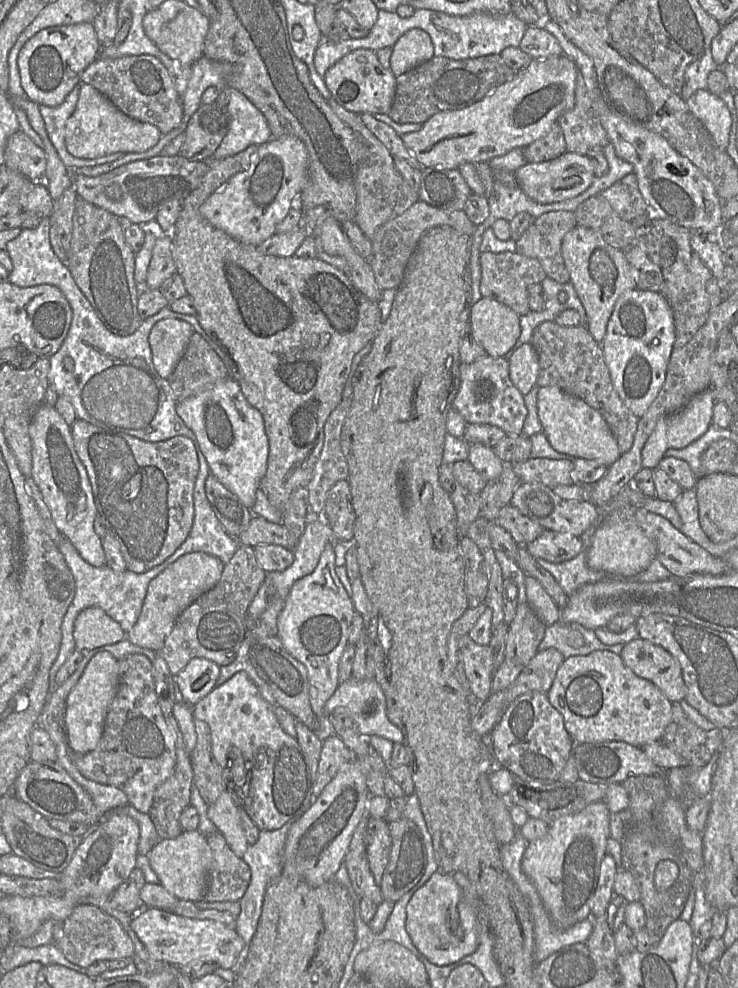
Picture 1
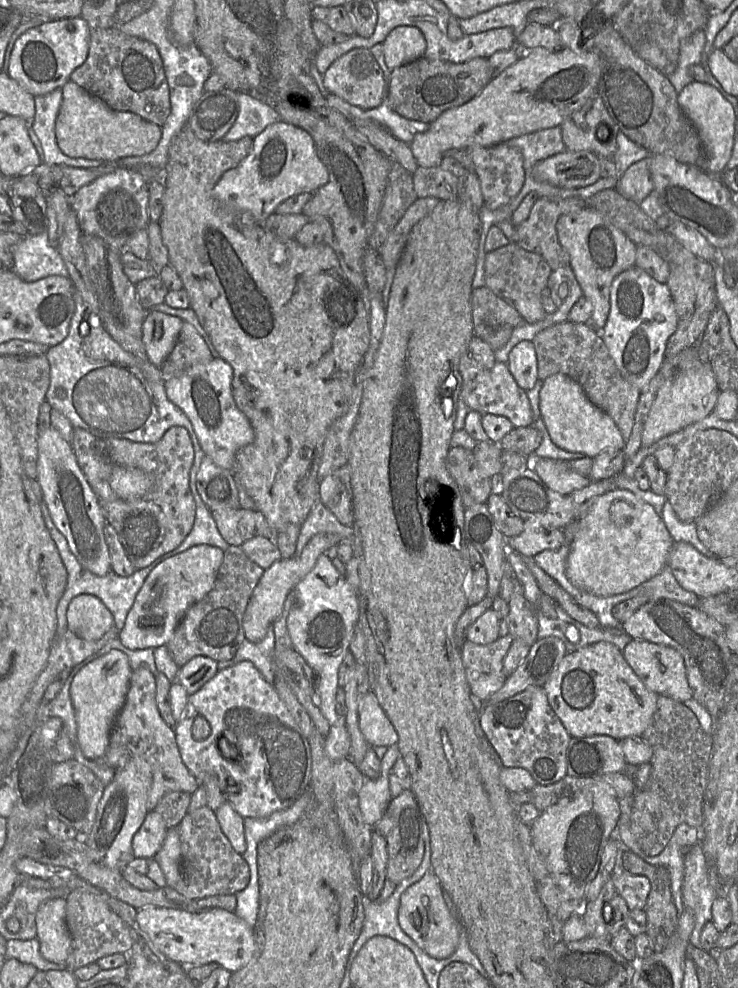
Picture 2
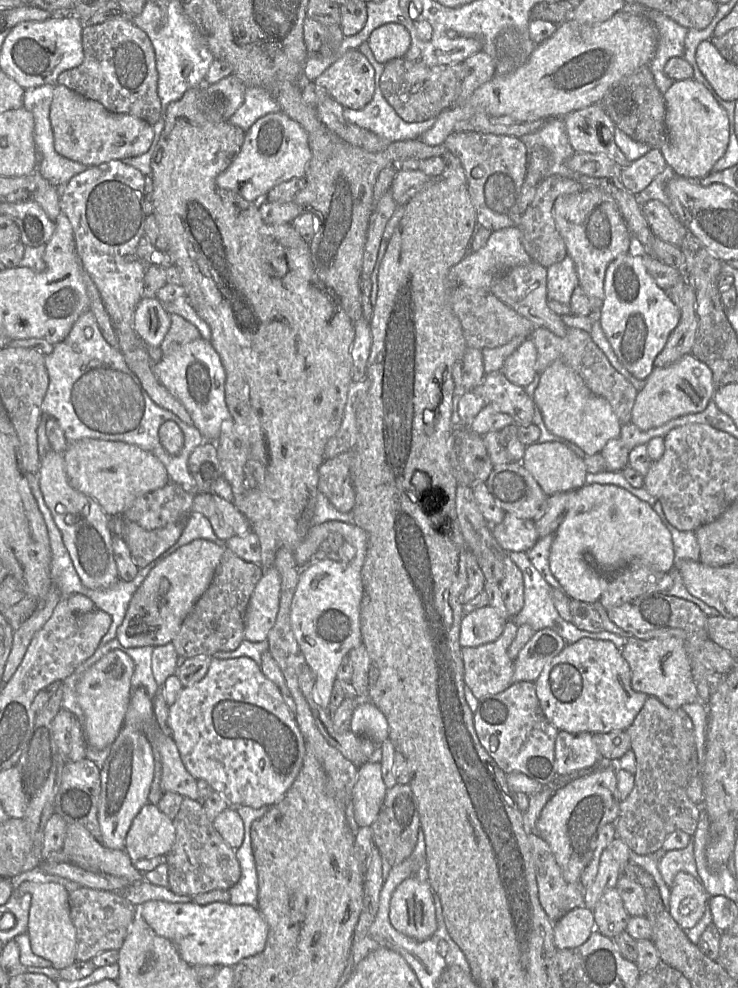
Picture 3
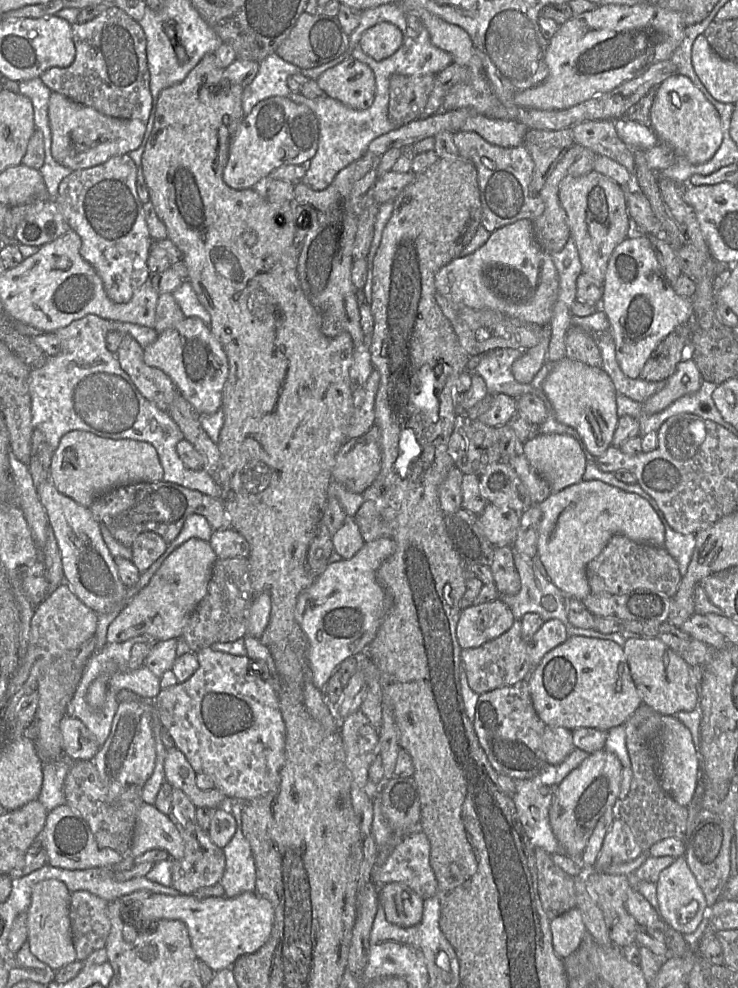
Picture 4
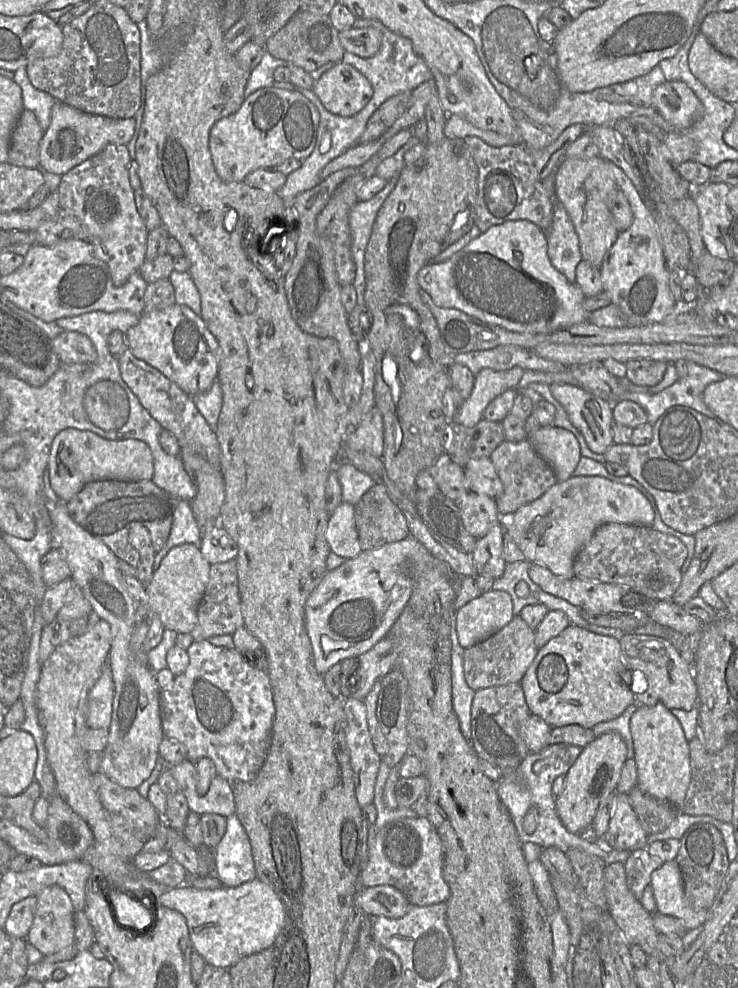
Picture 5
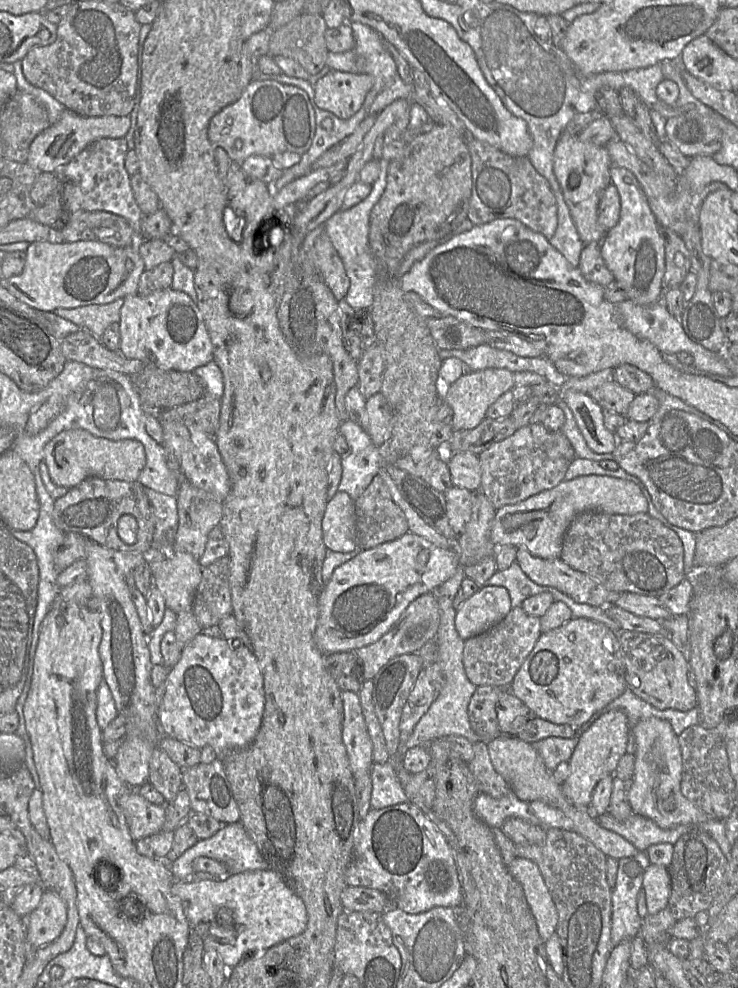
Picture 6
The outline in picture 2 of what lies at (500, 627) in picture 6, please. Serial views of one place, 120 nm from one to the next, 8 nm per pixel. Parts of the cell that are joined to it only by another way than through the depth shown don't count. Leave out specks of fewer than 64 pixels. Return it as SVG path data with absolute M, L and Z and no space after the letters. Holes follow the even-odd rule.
M507 634L487 645L469 641L463 644L462 662L467 682L471 693L480 700L488 701L507 680L503 661L513 640L514 638Z

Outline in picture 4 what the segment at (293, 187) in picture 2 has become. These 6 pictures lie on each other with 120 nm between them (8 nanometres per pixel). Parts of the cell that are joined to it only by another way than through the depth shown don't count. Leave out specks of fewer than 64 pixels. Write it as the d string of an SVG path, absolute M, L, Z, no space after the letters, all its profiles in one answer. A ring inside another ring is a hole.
M274 96L260 101L251 112L244 116L230 144L228 162L223 171L223 181L236 190L253 188L262 178L287 165L307 165L314 157L319 136L319 122L315 113L307 106L298 104L287 97Z

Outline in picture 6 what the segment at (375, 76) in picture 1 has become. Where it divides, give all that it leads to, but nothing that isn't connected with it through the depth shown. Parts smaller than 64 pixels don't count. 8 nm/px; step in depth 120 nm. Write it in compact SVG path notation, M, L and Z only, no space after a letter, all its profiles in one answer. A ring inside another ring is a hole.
M331 70L315 83L314 100L319 108L346 120L359 111L373 85L369 74Z

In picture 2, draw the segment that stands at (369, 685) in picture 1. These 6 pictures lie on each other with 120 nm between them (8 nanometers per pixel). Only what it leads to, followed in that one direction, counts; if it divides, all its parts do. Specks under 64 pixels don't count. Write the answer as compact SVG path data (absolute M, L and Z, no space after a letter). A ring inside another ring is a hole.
M370 689L360 703L359 729L371 747L384 746L388 748L396 745L398 741L396 730Z

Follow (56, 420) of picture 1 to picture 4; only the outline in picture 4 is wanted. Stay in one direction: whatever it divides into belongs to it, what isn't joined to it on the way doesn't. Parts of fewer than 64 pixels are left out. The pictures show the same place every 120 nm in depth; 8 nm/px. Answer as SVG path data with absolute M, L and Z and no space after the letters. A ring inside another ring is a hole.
M50 479L41 484L37 492L61 553L64 582L98 615L118 609L124 604L126 587L119 577L116 559L107 547L100 525L89 507L60 493Z

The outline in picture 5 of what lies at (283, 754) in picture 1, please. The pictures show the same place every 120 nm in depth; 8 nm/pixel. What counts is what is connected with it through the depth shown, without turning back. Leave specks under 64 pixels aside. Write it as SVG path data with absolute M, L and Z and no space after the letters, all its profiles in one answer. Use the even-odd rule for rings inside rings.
M207 639L194 641L187 653L189 665L185 672L175 676L173 683L160 692L160 718L164 737L181 743L187 751L187 759L194 763L204 757L211 759L217 775L227 781L252 781L267 757L275 715L266 669L253 665L256 658L243 656L235 648L215 646Z

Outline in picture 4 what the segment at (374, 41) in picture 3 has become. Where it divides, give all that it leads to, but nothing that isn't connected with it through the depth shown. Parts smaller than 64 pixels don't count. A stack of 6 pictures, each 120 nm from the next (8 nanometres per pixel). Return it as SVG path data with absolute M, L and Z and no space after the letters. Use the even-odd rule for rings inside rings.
M381 22L365 30L358 46L375 61L394 54L402 43L402 32L394 24Z

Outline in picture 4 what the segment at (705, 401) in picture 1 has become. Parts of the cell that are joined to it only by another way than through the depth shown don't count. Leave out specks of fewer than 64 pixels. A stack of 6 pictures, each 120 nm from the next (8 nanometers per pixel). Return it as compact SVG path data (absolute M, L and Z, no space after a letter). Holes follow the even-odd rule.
M686 356L666 379L664 387L642 402L642 410L646 414L658 413L678 398L698 391L703 380L695 361Z

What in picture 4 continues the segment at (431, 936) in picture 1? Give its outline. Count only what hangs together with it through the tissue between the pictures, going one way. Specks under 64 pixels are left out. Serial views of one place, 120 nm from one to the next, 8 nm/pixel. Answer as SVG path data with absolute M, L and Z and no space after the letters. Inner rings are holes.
M399 882L378 888L379 904L383 907L388 922L400 927L411 927L421 921L424 899L414 890Z

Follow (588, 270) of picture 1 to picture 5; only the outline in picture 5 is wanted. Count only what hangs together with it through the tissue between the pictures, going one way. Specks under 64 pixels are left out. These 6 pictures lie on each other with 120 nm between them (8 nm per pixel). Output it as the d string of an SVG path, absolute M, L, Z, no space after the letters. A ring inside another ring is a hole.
M601 156L562 159L555 172L556 199L563 205L572 221L582 260L597 268L601 268L606 253L619 235L607 204L608 195L616 188L609 161Z

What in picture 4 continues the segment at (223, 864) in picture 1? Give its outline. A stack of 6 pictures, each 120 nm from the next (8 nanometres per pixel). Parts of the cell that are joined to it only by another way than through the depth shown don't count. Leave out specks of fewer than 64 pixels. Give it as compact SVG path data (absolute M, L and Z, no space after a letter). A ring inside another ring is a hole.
M173 788L172 803L168 815L178 829L184 842L184 855L179 860L172 860L172 887L182 895L191 895L195 891L220 883L225 870L225 855L223 849L217 847L196 820L196 807L184 792Z

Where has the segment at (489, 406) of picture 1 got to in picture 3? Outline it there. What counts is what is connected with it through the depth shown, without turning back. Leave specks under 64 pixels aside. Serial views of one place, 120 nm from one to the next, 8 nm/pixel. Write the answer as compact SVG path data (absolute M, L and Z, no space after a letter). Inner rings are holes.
M501 370L485 374L481 383L472 391L497 411L510 415L518 426L528 426L533 423L534 397L530 397L523 387L510 382Z

